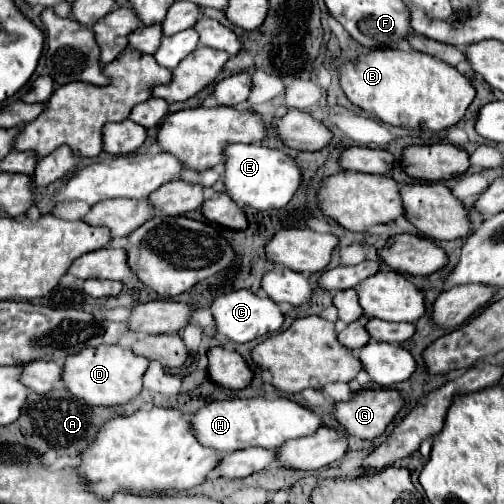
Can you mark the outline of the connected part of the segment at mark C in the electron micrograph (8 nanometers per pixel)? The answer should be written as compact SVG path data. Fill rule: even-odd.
M236 290L236 292L224 294L224 296L218 296L212 302L210 310L216 320L216 332L238 344L274 334L280 330L280 326L284 322L282 310L276 306L276 302L272 302L268 296L260 296L260 294L254 294L248 290Z

